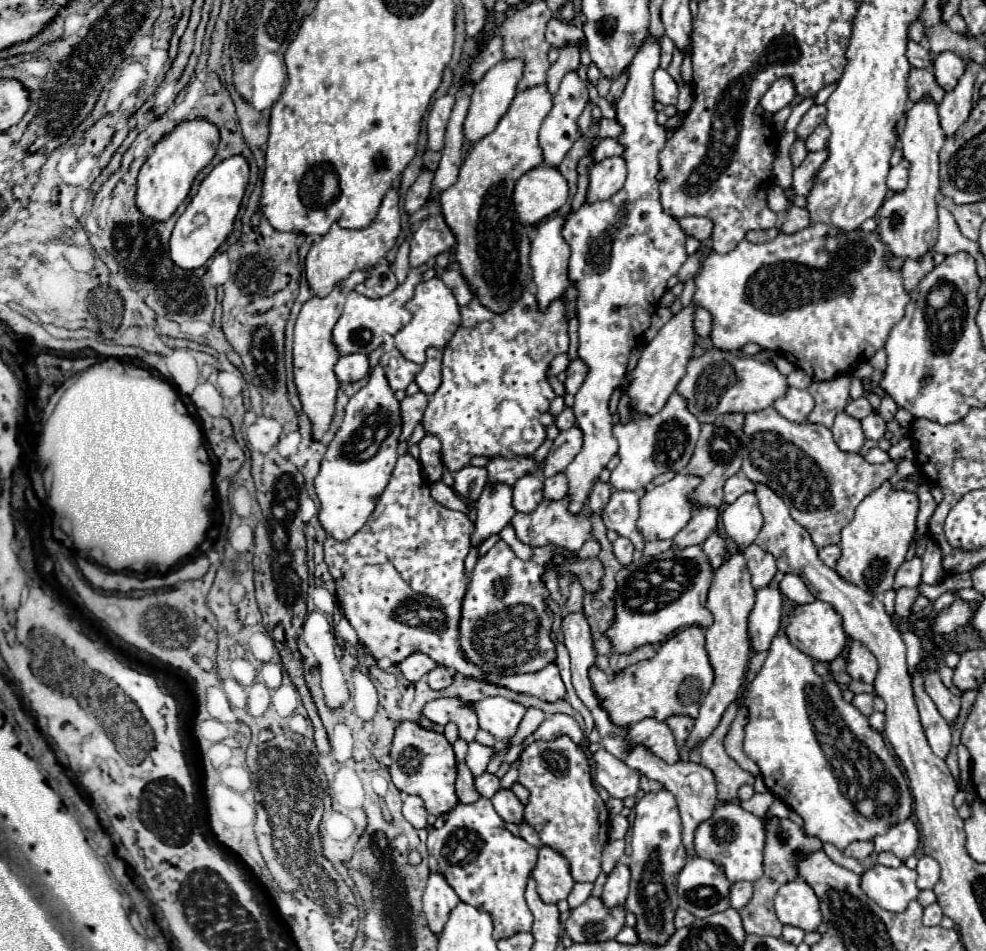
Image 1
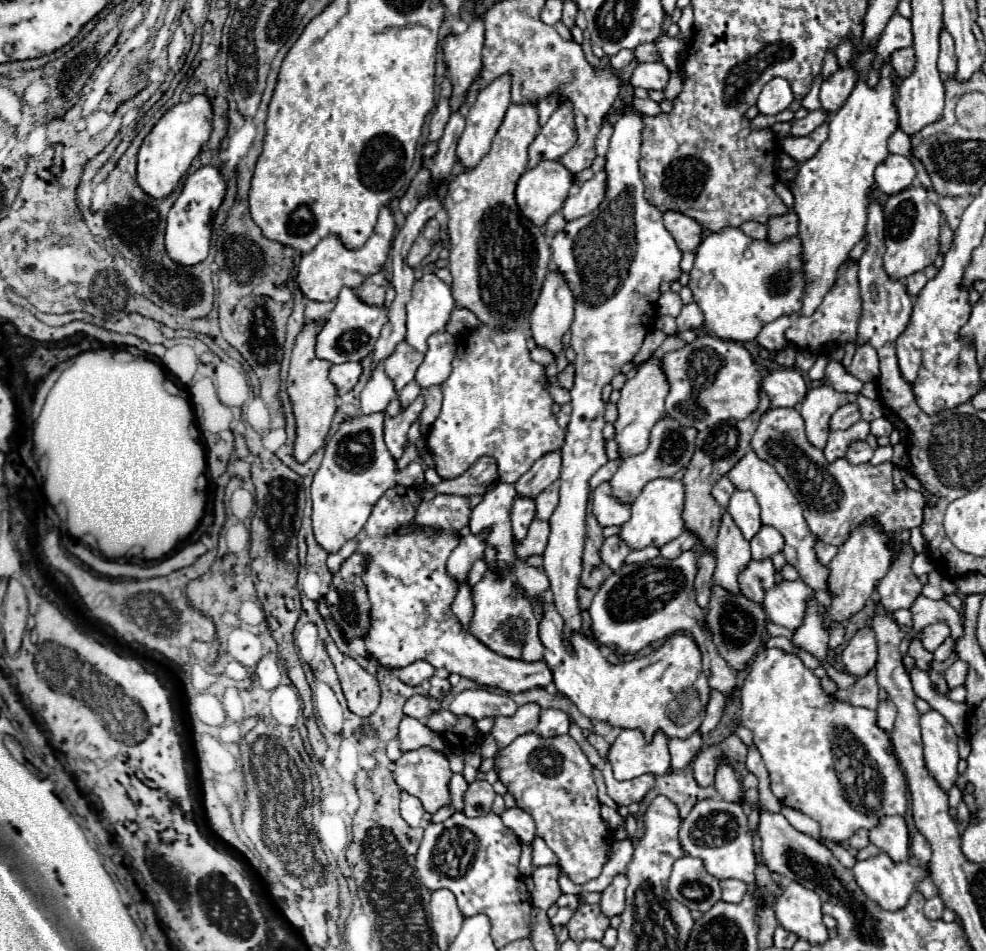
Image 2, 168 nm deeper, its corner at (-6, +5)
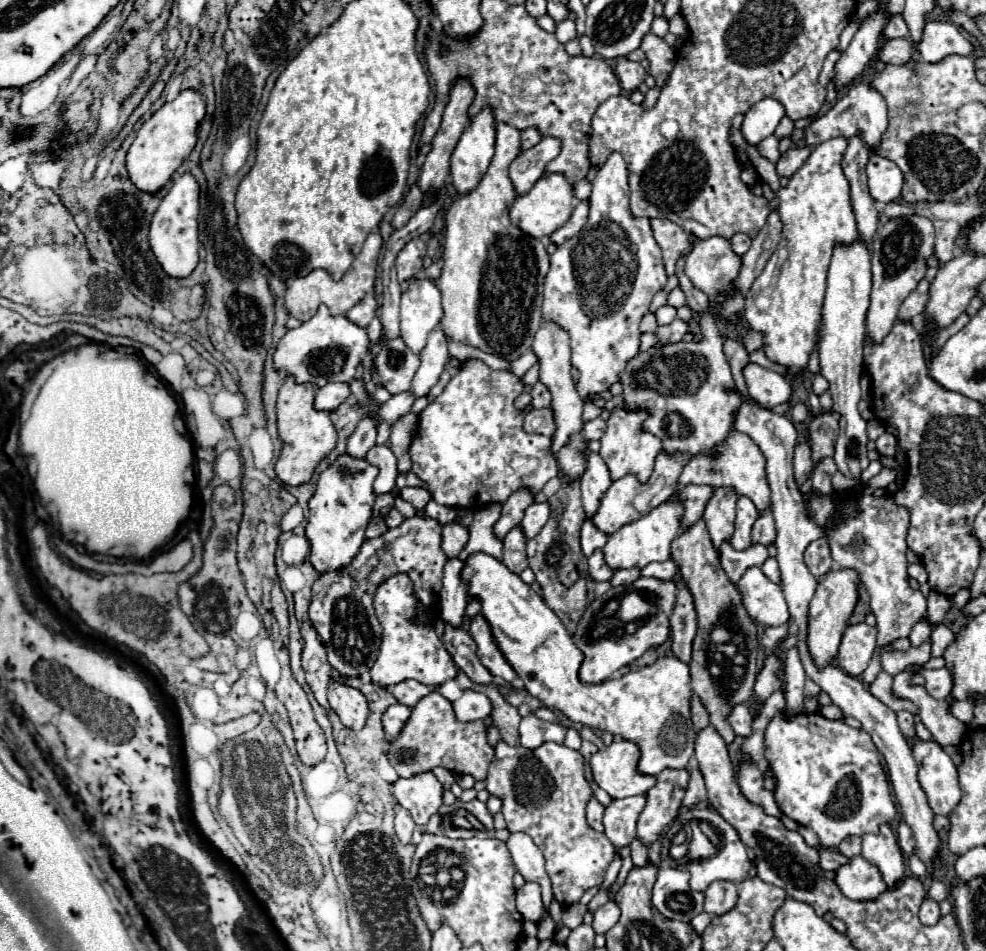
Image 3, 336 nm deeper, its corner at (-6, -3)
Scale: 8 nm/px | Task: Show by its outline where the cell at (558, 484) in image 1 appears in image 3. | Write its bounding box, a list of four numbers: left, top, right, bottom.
[522,502,550,538]

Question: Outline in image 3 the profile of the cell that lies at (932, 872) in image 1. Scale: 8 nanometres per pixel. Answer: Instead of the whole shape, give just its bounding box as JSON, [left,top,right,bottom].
[898,822,914,856]

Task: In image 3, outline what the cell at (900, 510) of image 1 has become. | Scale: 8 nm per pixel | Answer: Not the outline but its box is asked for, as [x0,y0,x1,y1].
[808,568,860,666]

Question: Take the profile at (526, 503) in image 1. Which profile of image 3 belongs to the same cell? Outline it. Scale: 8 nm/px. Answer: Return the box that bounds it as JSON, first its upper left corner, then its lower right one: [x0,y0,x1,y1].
[502,528,528,574]

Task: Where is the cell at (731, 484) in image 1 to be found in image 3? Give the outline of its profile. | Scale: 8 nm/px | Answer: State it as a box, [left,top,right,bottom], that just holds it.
[680,484,714,526]

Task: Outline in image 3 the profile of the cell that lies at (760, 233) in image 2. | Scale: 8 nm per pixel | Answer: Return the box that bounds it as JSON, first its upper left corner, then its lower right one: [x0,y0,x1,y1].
[730,234,752,254]

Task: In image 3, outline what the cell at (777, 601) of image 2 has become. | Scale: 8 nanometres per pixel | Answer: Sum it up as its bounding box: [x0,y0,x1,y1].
[736,568,790,626]

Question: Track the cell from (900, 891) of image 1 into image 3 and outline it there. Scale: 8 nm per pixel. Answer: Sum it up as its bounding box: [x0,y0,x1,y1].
[836,856,890,900]

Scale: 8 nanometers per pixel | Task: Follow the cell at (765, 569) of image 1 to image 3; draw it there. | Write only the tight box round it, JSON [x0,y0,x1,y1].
[752,512,776,544]

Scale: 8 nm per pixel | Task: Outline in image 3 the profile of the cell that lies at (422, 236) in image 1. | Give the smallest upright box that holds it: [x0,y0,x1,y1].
[396,238,422,282]

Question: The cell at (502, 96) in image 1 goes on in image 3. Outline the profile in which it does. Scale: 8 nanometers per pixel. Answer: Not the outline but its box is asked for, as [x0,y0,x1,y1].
[450,108,496,194]

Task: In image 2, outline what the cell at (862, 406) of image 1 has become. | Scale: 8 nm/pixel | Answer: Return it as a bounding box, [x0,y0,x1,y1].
[830,404,860,430]

